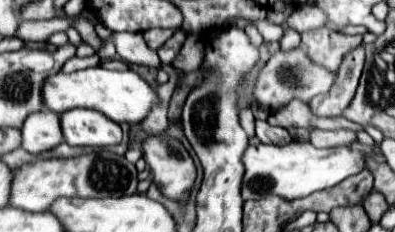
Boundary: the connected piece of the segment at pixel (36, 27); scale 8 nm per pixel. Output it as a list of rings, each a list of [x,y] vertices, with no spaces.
[[[41,20],[41,22],[25,22],[17,26],[17,36],[25,42],[45,42],[53,32],[67,30],[69,20]]]

